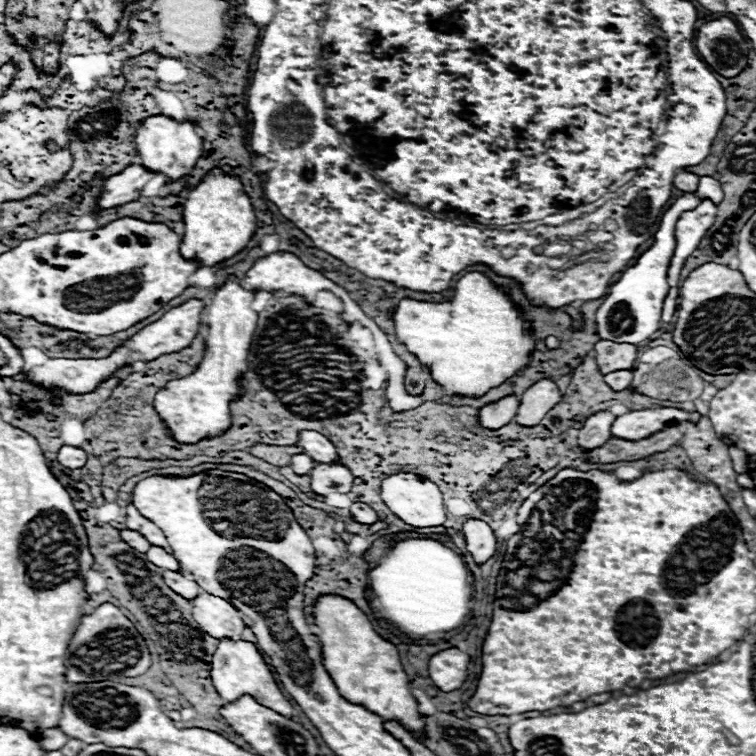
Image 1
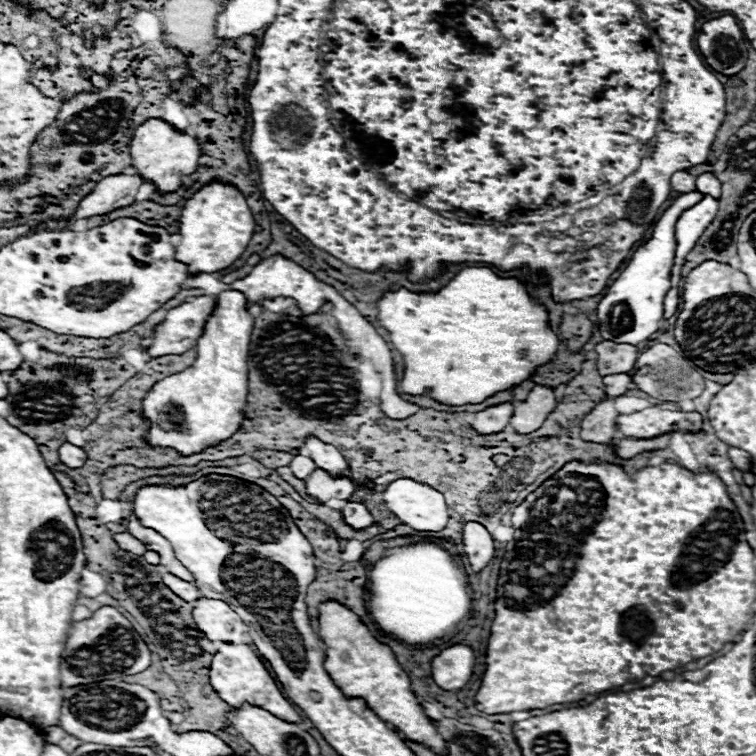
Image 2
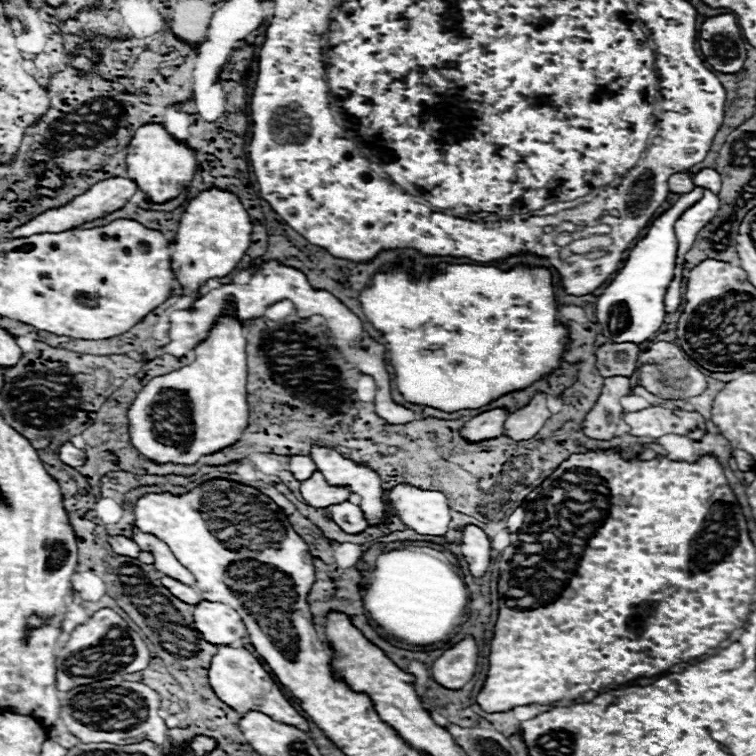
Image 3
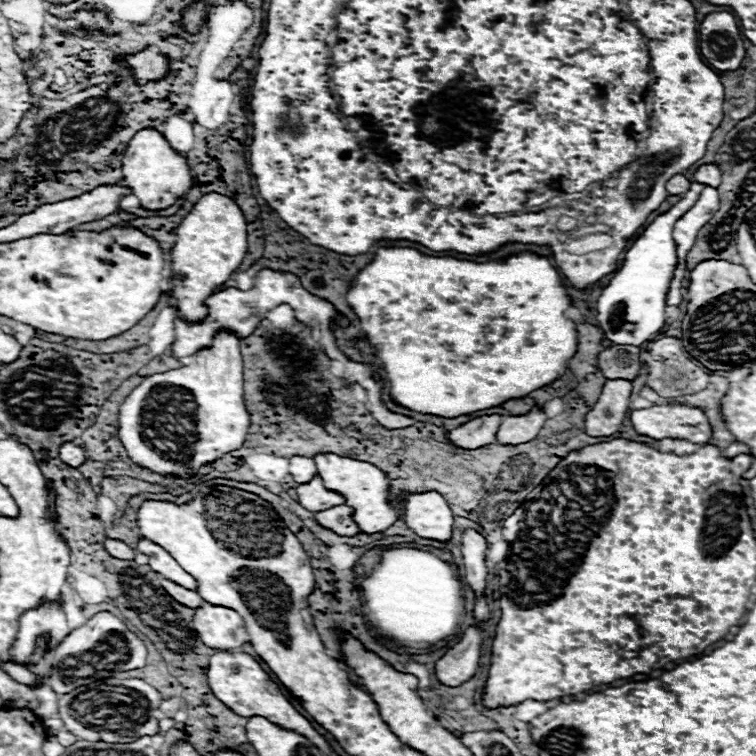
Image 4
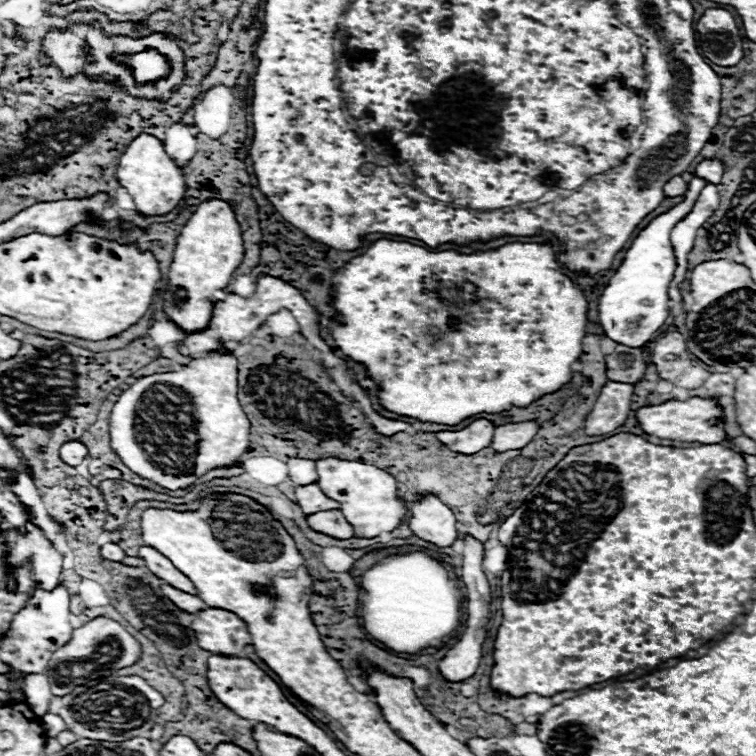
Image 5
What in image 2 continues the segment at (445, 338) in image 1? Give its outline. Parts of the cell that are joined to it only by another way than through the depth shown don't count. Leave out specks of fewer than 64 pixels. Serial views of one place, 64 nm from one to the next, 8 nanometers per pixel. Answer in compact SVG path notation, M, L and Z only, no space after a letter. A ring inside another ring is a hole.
M468 266L468 268L462 268L456 272L456 276L446 284L442 286L438 292L410 292L408 288L398 288L398 290L388 290L388 292L382 292L380 300L376 302L376 322L386 328L390 332L390 342L392 346L402 354L404 358L404 374L400 378L400 388L404 394L410 394L410 396L422 396L426 390L428 394L440 402L440 404L446 404L446 406L464 406L464 404L480 404L484 402L484 398L490 398L492 394L500 392L500 390L510 390L510 386L518 386L518 382L524 382L528 380L538 366L544 366L548 362L552 362L558 346L560 346L560 338L552 332L550 324L548 324L548 310L544 304L536 302L536 298L530 296L528 292L528 284L518 280L518 278L502 278L498 276L494 270L490 268L476 268L476 266Z

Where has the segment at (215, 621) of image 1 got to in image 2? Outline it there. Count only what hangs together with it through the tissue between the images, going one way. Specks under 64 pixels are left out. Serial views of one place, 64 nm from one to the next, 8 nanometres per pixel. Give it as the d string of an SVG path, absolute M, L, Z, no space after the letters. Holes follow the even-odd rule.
M200 598L192 610L196 628L204 632L210 642L232 642L240 644L242 634L248 630L240 616L222 600Z

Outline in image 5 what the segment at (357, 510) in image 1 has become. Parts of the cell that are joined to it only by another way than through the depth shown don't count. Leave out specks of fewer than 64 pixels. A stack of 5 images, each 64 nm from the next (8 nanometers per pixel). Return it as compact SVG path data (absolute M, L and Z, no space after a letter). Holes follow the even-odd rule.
M326 510L320 514L310 514L306 518L308 526L314 532L338 538L338 540L348 540L352 538L352 526L348 526L348 522L344 520L344 514L340 510Z

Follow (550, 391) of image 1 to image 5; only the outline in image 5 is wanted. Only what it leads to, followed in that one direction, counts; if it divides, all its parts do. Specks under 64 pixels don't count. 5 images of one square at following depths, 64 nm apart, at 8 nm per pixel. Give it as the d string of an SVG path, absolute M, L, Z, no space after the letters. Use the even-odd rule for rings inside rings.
M522 422L522 424L504 424L494 430L492 438L492 448L496 452L508 452L508 450L518 450L524 448L538 432L540 426L534 422Z

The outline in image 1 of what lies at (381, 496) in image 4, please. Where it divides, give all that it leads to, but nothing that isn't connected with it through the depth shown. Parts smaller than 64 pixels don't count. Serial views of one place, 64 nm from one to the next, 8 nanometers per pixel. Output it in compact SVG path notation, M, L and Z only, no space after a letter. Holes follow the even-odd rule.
M304 430L300 432L300 442L304 448L304 454L308 454L310 458L314 458L318 464L320 462L338 462L338 452L332 446L330 440L326 440L322 434L314 432L314 430Z

